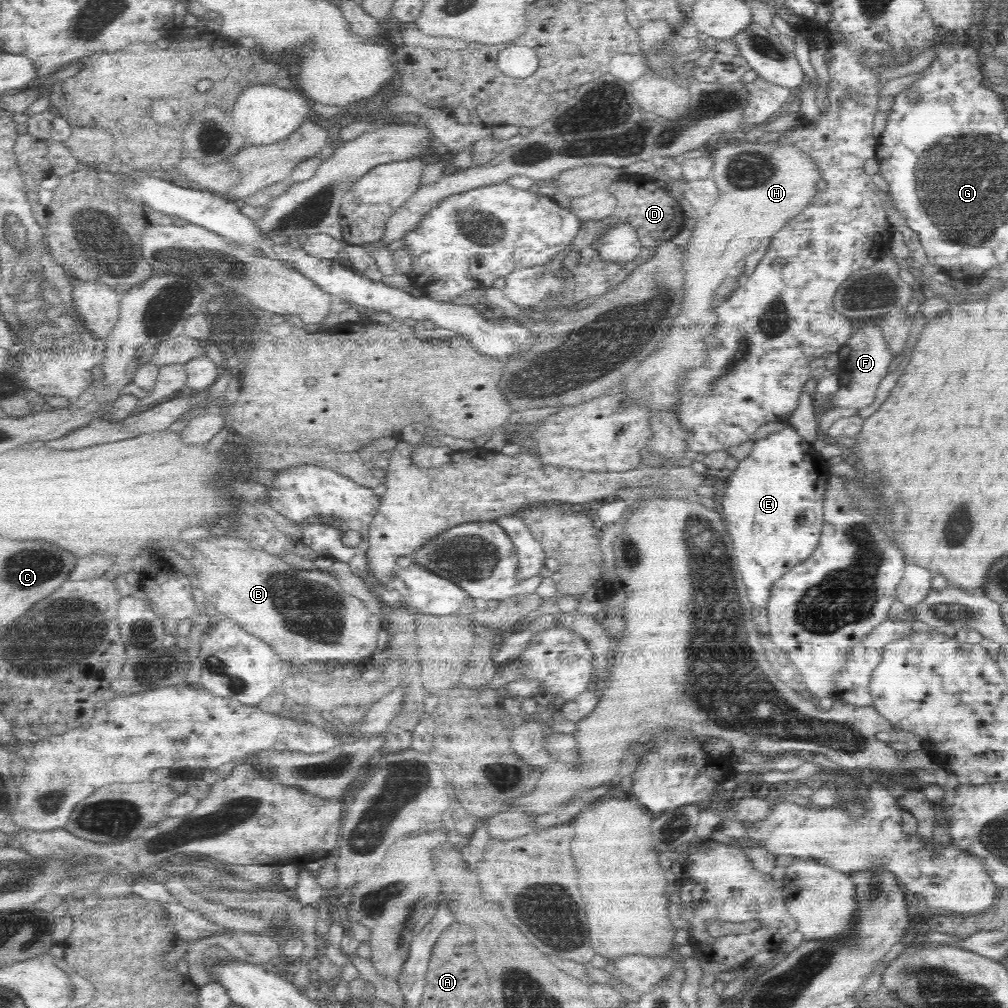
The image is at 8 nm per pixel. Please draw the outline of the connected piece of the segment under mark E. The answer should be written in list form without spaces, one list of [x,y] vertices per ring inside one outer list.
[[[788,424],[781,431],[755,440],[748,457],[738,463],[736,470],[725,472],[724,476],[726,492],[719,511],[727,522],[727,532],[730,533],[734,545],[734,556],[738,561],[743,584],[748,588],[750,602],[756,608],[754,618],[760,628],[764,628],[759,632],[769,634],[765,608],[770,598],[772,583],[816,550],[823,525],[824,490],[832,474],[829,473],[825,459],[820,457],[808,441],[803,440],[794,426]]]

